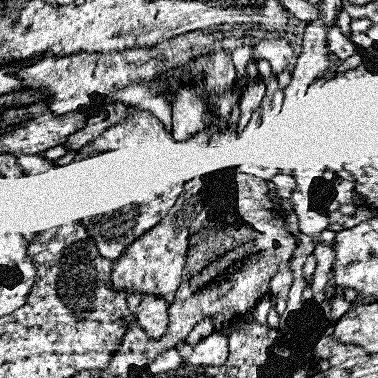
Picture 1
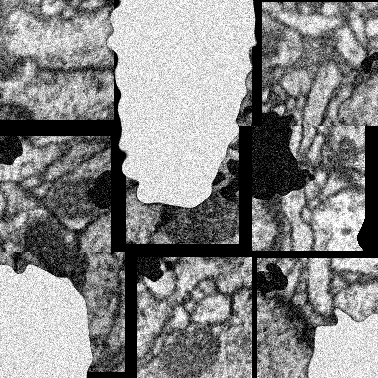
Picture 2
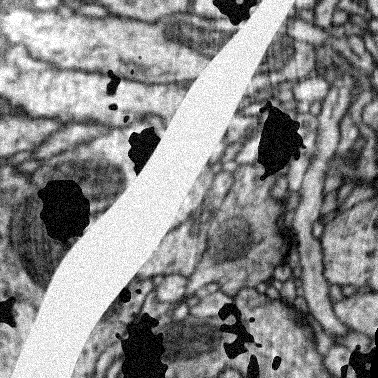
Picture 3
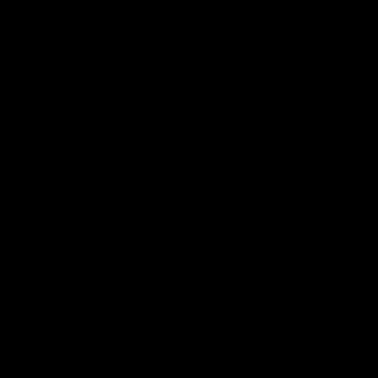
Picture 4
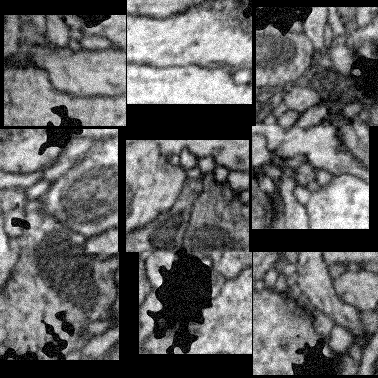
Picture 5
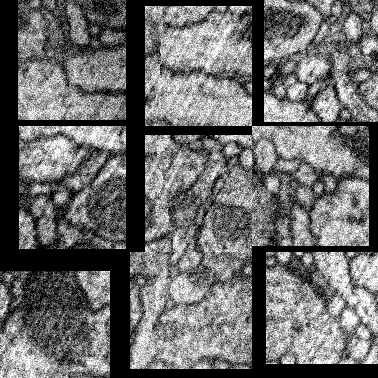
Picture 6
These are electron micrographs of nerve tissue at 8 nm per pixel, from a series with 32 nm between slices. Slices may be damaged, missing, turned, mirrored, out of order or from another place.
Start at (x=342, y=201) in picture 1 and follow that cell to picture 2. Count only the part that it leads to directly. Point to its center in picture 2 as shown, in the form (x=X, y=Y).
(x=315, y=157)

